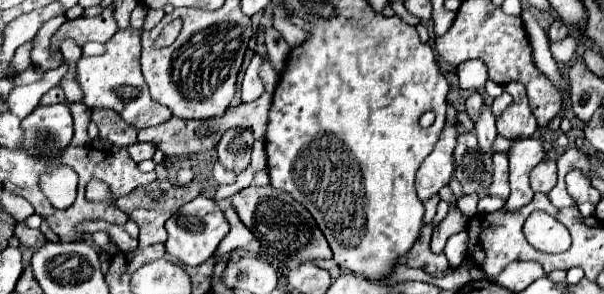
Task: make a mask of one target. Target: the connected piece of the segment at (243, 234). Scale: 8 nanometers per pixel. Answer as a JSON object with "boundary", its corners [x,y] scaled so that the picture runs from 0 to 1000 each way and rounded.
{"boundary":[[[386,697],[373,704],[373,738],[379,752],[379,765],[382,765],[382,786],[373,799],[373,813],[366,820],[366,833],[363,833],[356,867],[366,874],[382,847],[399,847],[399,840],[406,854],[425,861],[429,854],[429,820],[419,806],[419,793],[406,765],[399,765],[399,745],[392,738],[392,718],[386,711]]]}

